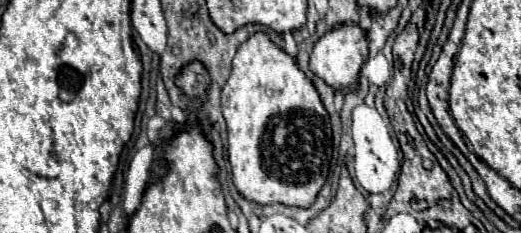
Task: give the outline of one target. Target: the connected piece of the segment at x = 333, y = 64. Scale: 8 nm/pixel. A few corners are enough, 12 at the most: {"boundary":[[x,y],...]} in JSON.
{"boundary":[[357,23],[327,31],[311,71],[335,91],[357,87],[369,43]]}

